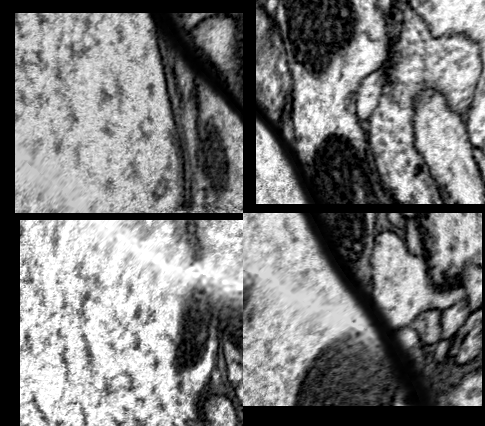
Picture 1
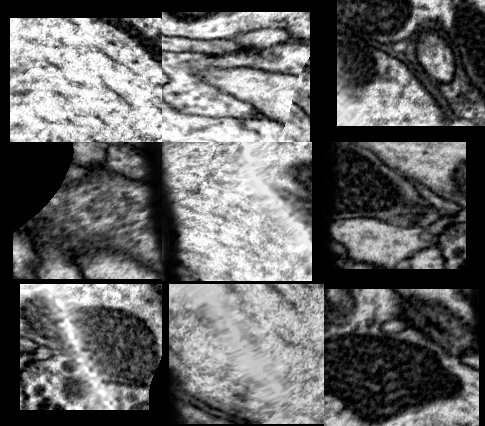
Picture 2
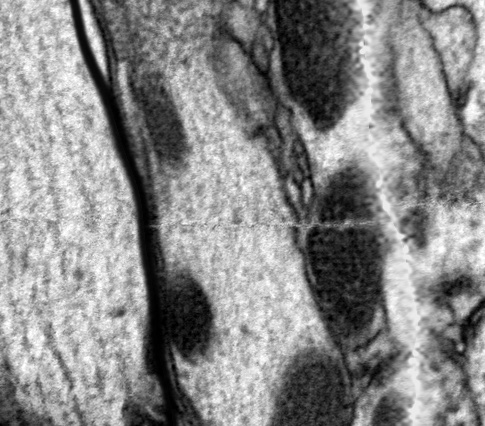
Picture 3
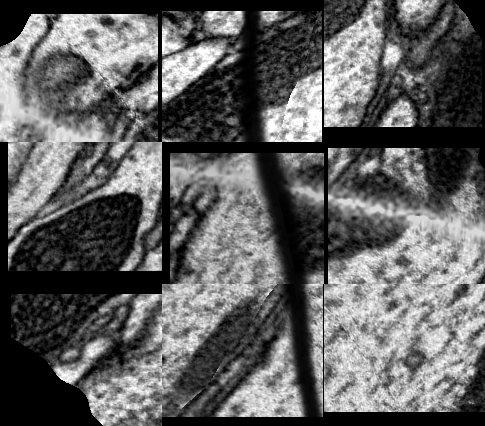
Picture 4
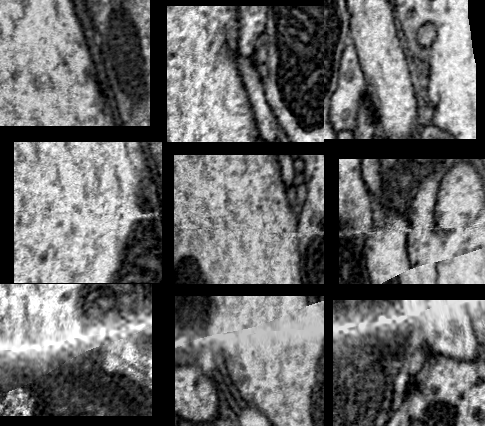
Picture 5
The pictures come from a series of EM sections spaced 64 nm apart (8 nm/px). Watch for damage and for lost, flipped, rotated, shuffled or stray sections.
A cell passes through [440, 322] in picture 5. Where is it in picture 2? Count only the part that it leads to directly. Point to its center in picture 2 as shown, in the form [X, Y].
[428, 264]

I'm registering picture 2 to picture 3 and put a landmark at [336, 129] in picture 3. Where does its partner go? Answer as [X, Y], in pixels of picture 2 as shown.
[468, 404]

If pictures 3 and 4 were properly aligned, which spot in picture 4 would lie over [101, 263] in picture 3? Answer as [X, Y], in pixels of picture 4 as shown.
[370, 287]

